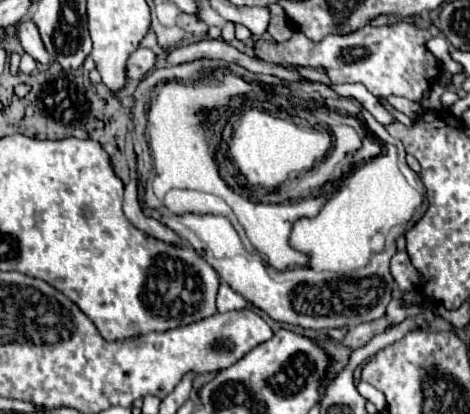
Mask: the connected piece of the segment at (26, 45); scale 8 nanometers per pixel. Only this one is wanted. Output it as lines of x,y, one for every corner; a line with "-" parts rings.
21,20
19,22
19,40
21,40
23,50
31,58
35,58
41,64
47,64
49,62
49,54
47,54
45,46
43,46
43,42
39,38
39,32
37,32
35,22
31,22
31,20

